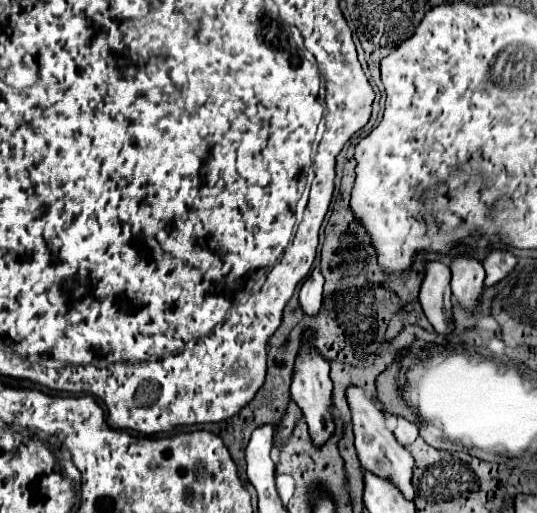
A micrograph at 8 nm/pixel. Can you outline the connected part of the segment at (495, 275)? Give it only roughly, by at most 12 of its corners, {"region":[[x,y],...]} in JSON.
{"region":[[490,252],[484,260],[486,286],[502,282],[516,268],[512,252]]}

